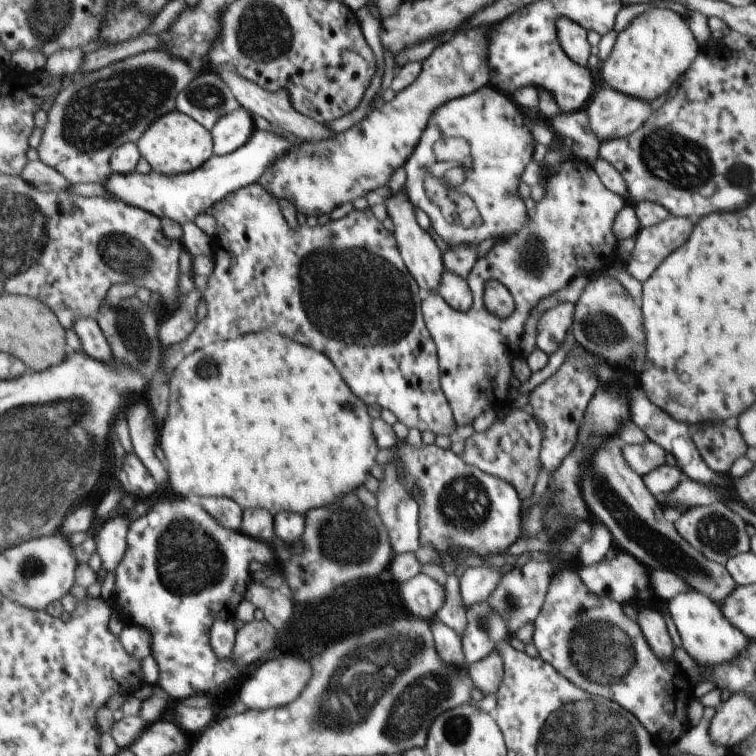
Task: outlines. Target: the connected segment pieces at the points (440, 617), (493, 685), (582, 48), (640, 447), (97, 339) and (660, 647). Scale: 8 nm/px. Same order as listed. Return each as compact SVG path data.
M456 575L446 578L445 602L444 605L436 612L436 621L446 624L452 628L461 638L466 628L467 619L465 616L465 605L460 595L459 578Z
M494 650L483 660L468 664L467 672L475 689L483 695L495 694L503 678L502 656Z
M568 18L558 20L558 40L566 54L580 66L588 65L590 44L587 40L587 31L581 25L575 24Z
M649 440L643 444L624 446L622 450L629 468L640 477L644 477L650 470L654 470L666 462L664 448Z
M94 317L82 318L77 321L75 328L83 343L83 350L97 360L109 363L116 360L116 356L105 330L101 328Z
M657 608L642 610L638 613L638 622L642 633L646 638L650 638L650 644L654 644L654 653L658 657L662 656L661 660L666 662L674 661L671 638L669 636L667 626L660 611Z

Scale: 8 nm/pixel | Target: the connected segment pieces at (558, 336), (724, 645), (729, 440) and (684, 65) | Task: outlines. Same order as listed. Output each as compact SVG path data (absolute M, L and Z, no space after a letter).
M560 302L546 310L536 322L536 345L550 356L564 342L569 328L575 326L575 304Z
M688 589L665 602L682 639L682 647L700 665L733 662L749 646L750 639L725 618L720 606L703 593Z
M734 422L722 426L716 423L693 426L691 427L691 438L706 466L722 476L727 476L735 460L745 456L747 452L748 446Z
M651 7L617 34L610 57L600 63L601 83L627 96L652 102L668 92L676 78L694 64L699 56L698 44L684 17L666 8Z

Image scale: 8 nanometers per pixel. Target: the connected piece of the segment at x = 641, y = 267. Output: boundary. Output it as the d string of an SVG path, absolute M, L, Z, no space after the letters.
M671 214L659 224L640 228L634 237L636 246L624 261L628 274L644 283L678 246L684 244L684 238L688 240L690 230L692 222L688 218Z

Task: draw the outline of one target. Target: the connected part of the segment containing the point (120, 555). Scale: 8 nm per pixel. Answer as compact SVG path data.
M118 516L106 522L96 541L108 572L115 572L125 560L129 548L129 533L132 522L126 516Z

